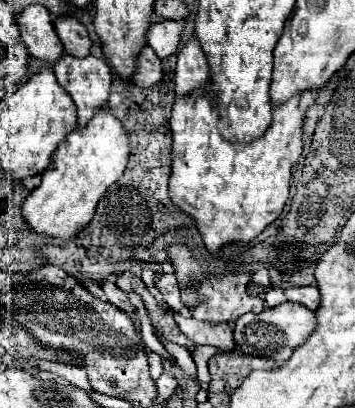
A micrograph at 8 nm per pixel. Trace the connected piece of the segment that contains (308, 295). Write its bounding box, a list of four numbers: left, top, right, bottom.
[285,286,319,310]

